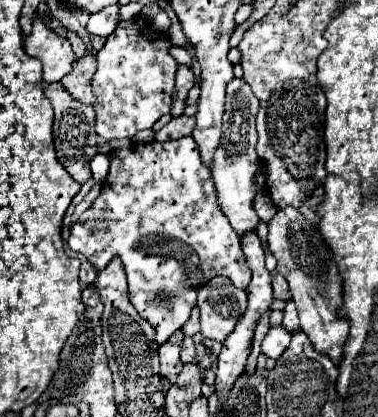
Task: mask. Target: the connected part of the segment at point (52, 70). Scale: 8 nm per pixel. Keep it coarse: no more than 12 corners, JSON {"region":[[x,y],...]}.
{"region":[[40,18],[24,38],[28,56],[44,66],[44,80],[60,82],[74,64],[68,40]]}

